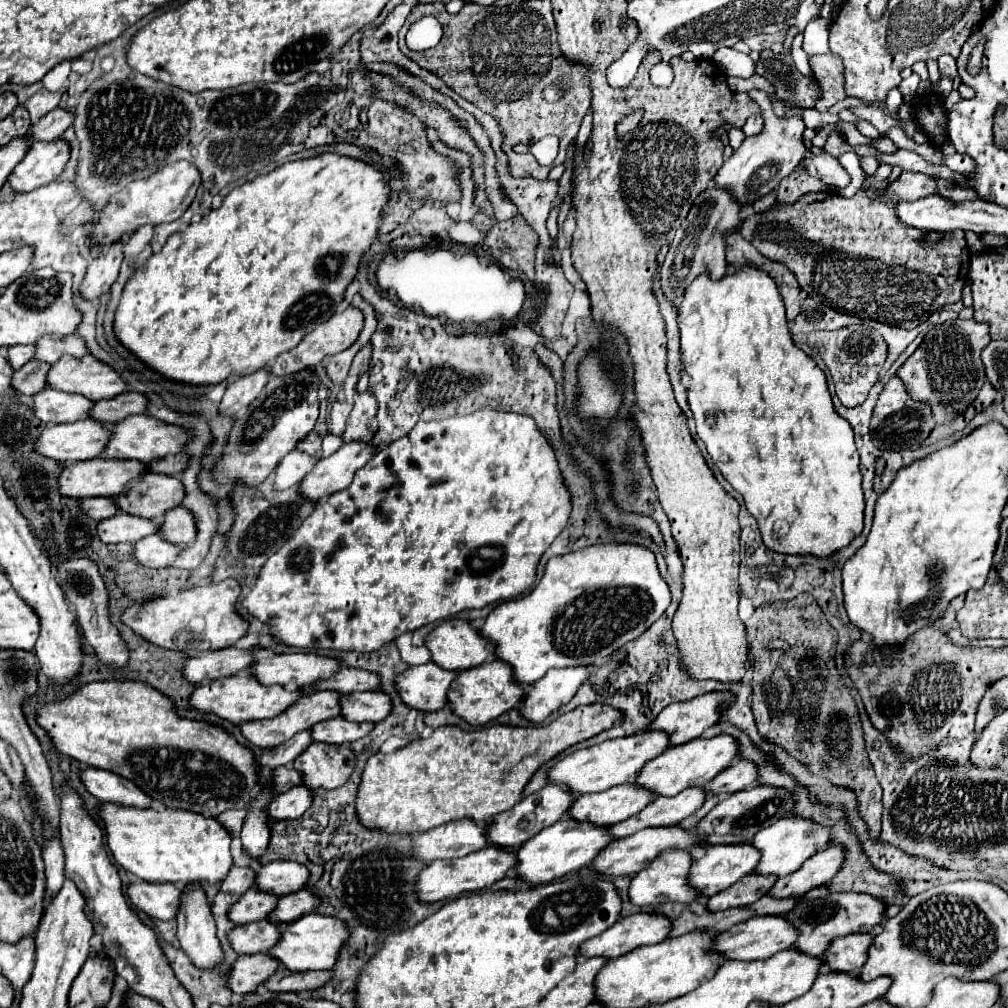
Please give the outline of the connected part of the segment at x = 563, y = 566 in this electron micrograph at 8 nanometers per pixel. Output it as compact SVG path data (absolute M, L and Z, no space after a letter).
M607 543L591 545L575 553L553 557L547 561L541 581L529 595L499 603L485 619L479 635L495 645L495 657L505 661L513 669L517 683L533 685L545 675L547 669L561 667L589 667L599 659L605 659L625 643L637 639L647 631L669 607L671 593L667 583L661 579L655 555L629 543Z

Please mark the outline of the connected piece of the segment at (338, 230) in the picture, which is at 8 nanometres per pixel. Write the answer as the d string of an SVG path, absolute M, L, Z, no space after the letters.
M325 153L313 159L303 161L289 161L281 165L279 169L271 171L269 175L261 175L241 187L235 187L225 199L223 205L213 209L209 215L205 215L199 223L187 225L187 229L171 235L163 249L157 255L151 255L125 283L123 295L119 301L119 307L115 311L113 319L113 331L117 341L131 351L141 363L145 363L151 371L159 373L161 377L183 383L183 385L217 385L227 381L231 375L249 375L263 367L267 367L275 357L281 353L293 349L299 345L299 341L315 329L317 323L323 323L331 317L333 309L341 305L341 297L347 289L347 285L353 281L357 273L357 265L361 255L369 249L373 243L377 231L379 231L379 211L387 203L387 183L385 175L379 173L375 167L355 161L349 157L339 157L333 153Z

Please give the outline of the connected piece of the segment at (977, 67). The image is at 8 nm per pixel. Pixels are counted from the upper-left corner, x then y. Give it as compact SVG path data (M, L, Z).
M981 39L981 41L979 41L975 47L973 47L973 51L971 51L971 55L969 55L969 63L967 63L967 73L969 73L969 75L977 75L977 73L981 71L983 43L985 43L985 39Z

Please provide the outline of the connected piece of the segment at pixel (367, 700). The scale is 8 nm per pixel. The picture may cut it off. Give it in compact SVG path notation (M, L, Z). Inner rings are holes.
M363 691L339 697L341 717L347 721L377 723L391 713L391 699L381 691Z

